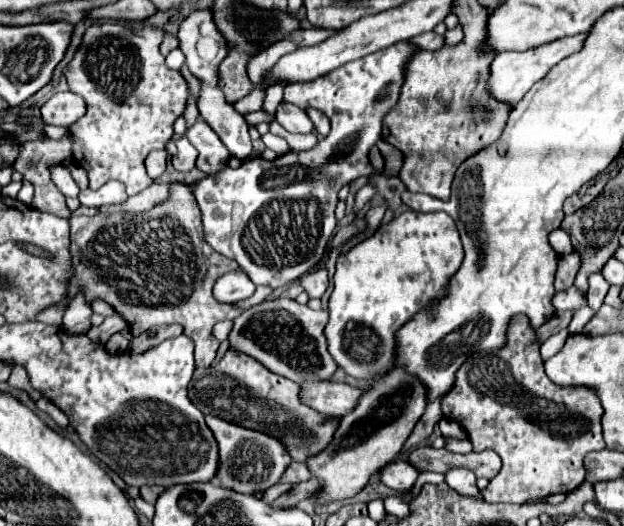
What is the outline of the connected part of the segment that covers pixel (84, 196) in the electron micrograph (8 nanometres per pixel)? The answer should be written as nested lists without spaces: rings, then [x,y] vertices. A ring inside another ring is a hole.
[[[108,181],[106,185],[102,185],[98,191],[92,189],[84,189],[80,193],[80,203],[84,207],[104,207],[104,205],[114,205],[114,203],[122,203],[126,199],[126,191],[124,185],[118,181]]]

